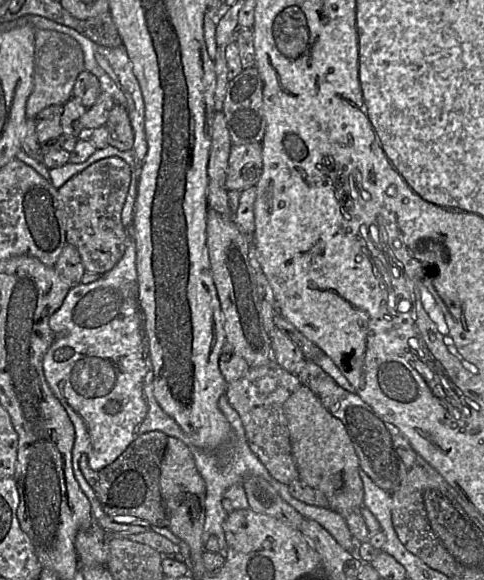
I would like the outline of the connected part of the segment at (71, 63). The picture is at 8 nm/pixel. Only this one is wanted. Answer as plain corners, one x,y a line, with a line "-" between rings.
36,29
33,70
33,91
26,103
27,119
35,119
45,108
63,105
72,98
75,81
78,75
85,71
83,50
79,43
67,34

